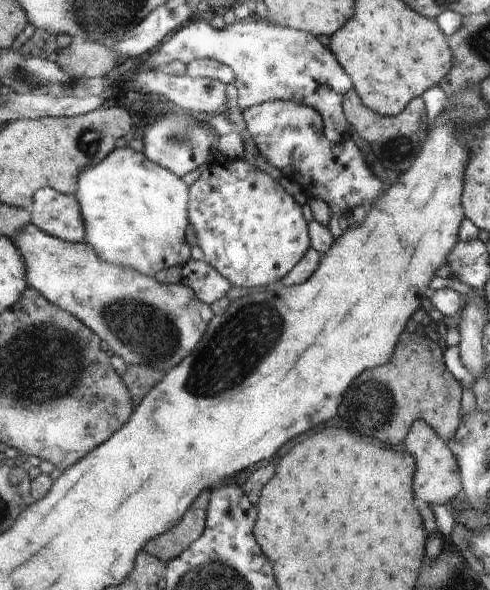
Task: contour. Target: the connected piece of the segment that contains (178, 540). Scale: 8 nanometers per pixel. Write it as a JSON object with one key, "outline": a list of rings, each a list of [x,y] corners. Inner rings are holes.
{"outline":[[[205,490],[200,497],[193,502],[192,507],[185,514],[184,518],[165,534],[159,534],[145,546],[147,550],[157,559],[163,562],[172,561],[173,558],[180,557],[201,537],[201,532],[205,528],[205,520],[208,520],[209,490]]]}

